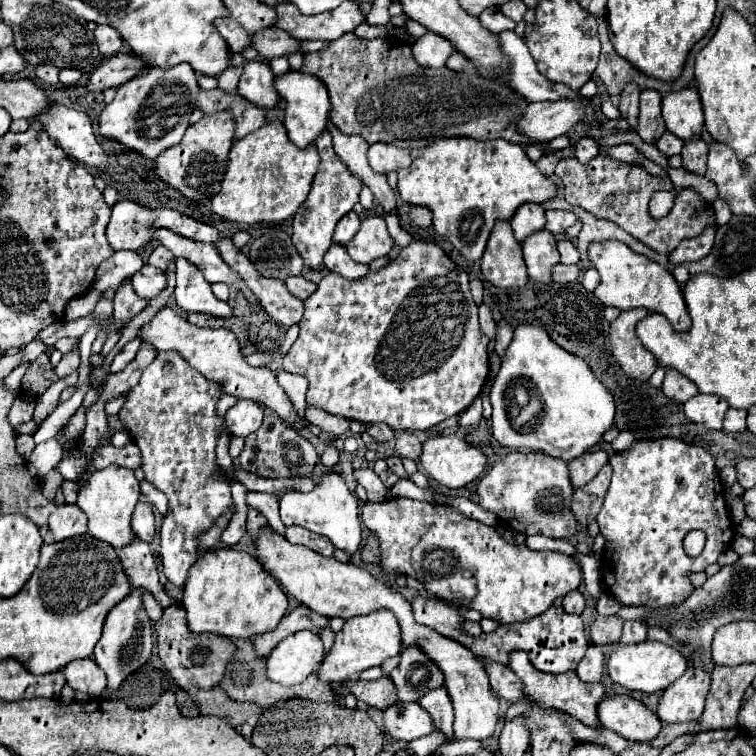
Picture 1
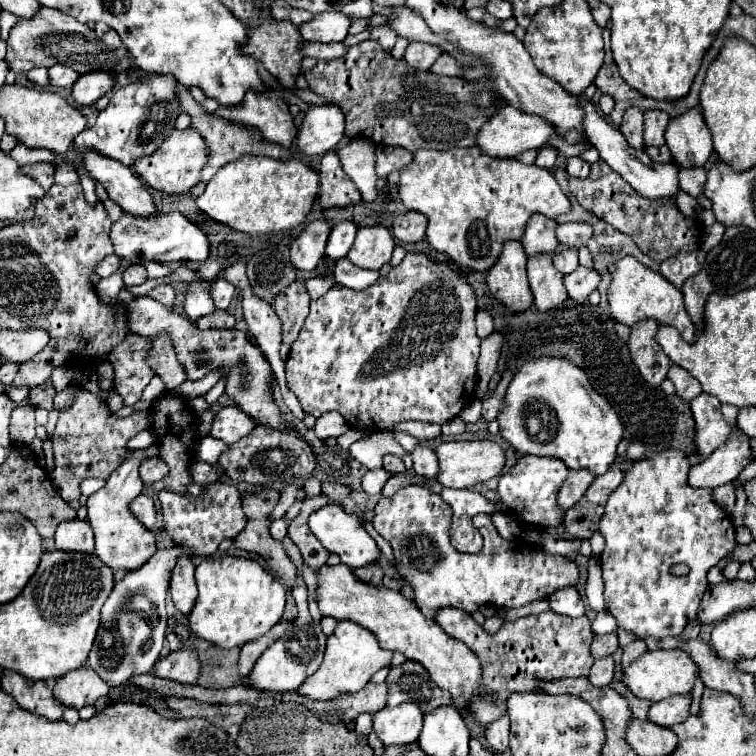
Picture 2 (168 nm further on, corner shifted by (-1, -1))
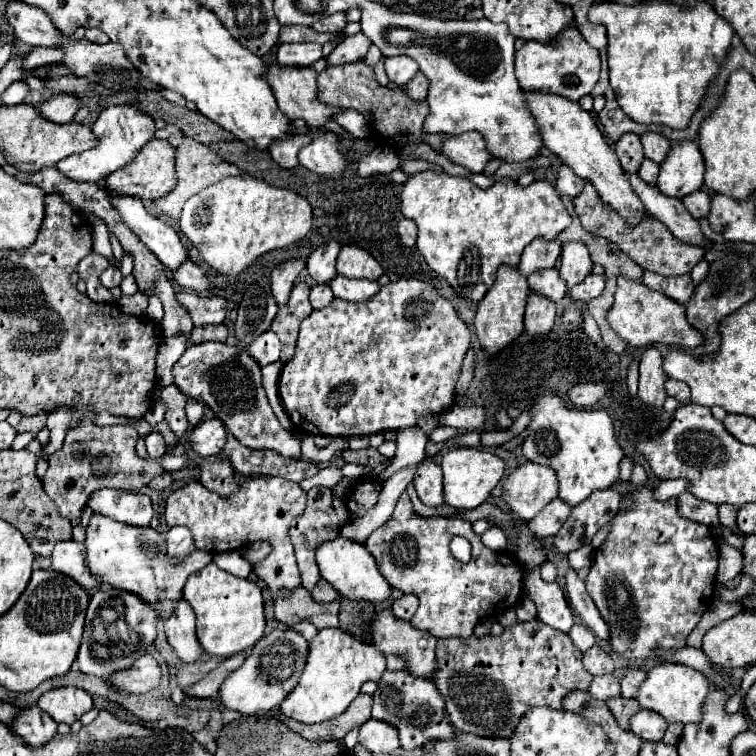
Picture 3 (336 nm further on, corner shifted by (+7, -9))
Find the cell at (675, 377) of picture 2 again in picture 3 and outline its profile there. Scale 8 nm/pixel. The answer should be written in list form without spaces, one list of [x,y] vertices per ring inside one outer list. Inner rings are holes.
[[[666,379],[666,383],[664,383],[664,387],[666,387],[666,393],[670,395],[670,397],[676,397],[678,399],[678,403],[690,403],[690,389],[688,389],[688,385],[686,383],[682,383],[682,381],[676,381],[676,379]]]

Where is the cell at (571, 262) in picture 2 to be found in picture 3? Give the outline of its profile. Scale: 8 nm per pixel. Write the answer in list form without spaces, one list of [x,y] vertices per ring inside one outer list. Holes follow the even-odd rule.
[[[554,267],[540,269],[532,275],[528,275],[528,285],[530,285],[530,291],[542,293],[542,295],[550,297],[552,301],[560,301],[566,295],[566,283],[560,281],[560,275]]]

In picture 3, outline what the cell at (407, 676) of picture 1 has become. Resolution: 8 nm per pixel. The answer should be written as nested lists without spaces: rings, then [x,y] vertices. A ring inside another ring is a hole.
[[[386,671],[378,683],[378,689],[374,693],[374,707],[372,717],[386,721],[394,725],[400,731],[400,745],[402,749],[414,749],[418,745],[424,745],[428,739],[452,739],[454,727],[446,721],[446,705],[444,697],[438,693],[436,685],[428,679],[418,679],[402,671]]]

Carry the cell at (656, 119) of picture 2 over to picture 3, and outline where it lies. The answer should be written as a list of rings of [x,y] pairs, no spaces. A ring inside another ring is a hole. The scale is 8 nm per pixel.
[[[644,133],[640,135],[640,141],[644,147],[644,155],[656,163],[660,163],[670,149],[670,141],[660,133]]]

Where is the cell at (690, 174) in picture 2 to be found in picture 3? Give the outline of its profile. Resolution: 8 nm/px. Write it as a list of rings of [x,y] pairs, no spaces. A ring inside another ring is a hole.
[[[698,189],[696,193],[690,193],[682,199],[684,207],[688,209],[688,213],[694,217],[694,219],[700,219],[700,217],[706,217],[708,215],[708,209],[710,209],[710,195],[704,191],[704,189]]]

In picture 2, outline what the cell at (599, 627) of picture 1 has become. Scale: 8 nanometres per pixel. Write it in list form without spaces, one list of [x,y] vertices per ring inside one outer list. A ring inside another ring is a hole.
[[[608,633],[608,635],[598,635],[592,641],[592,657],[600,659],[600,657],[608,657],[618,649],[618,637],[616,633]]]

